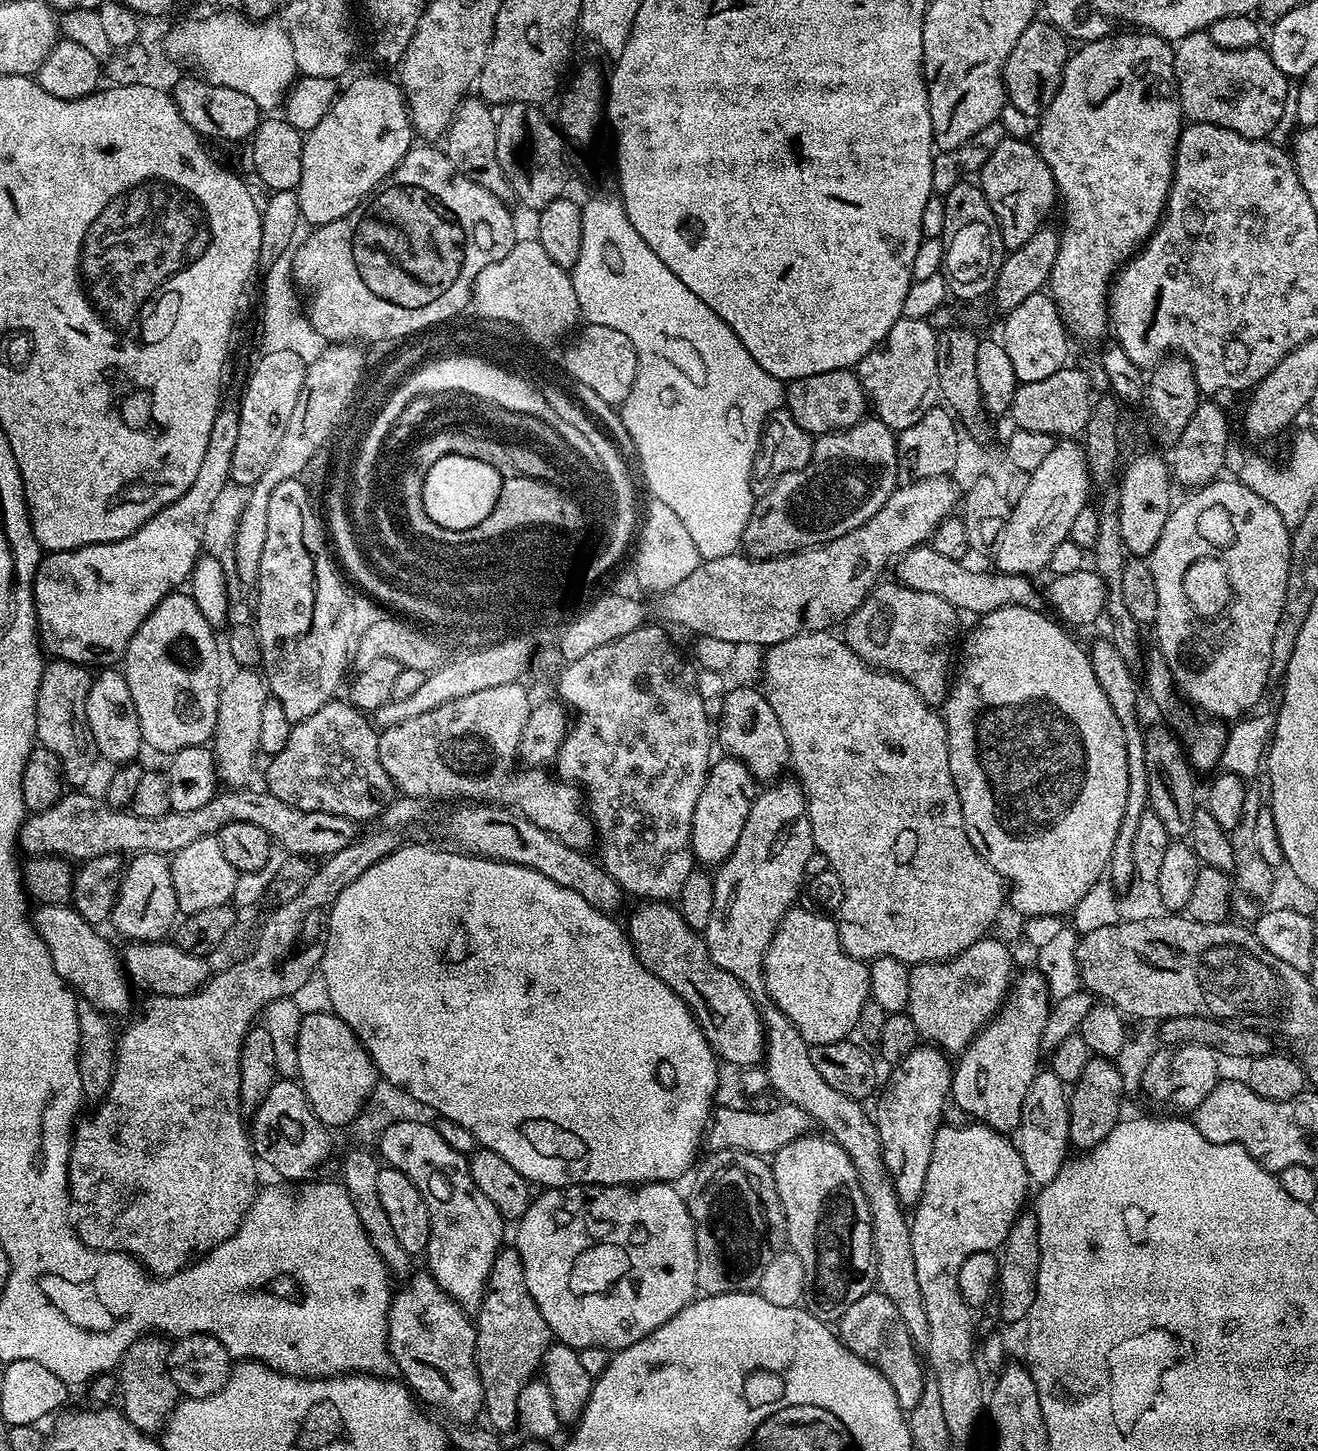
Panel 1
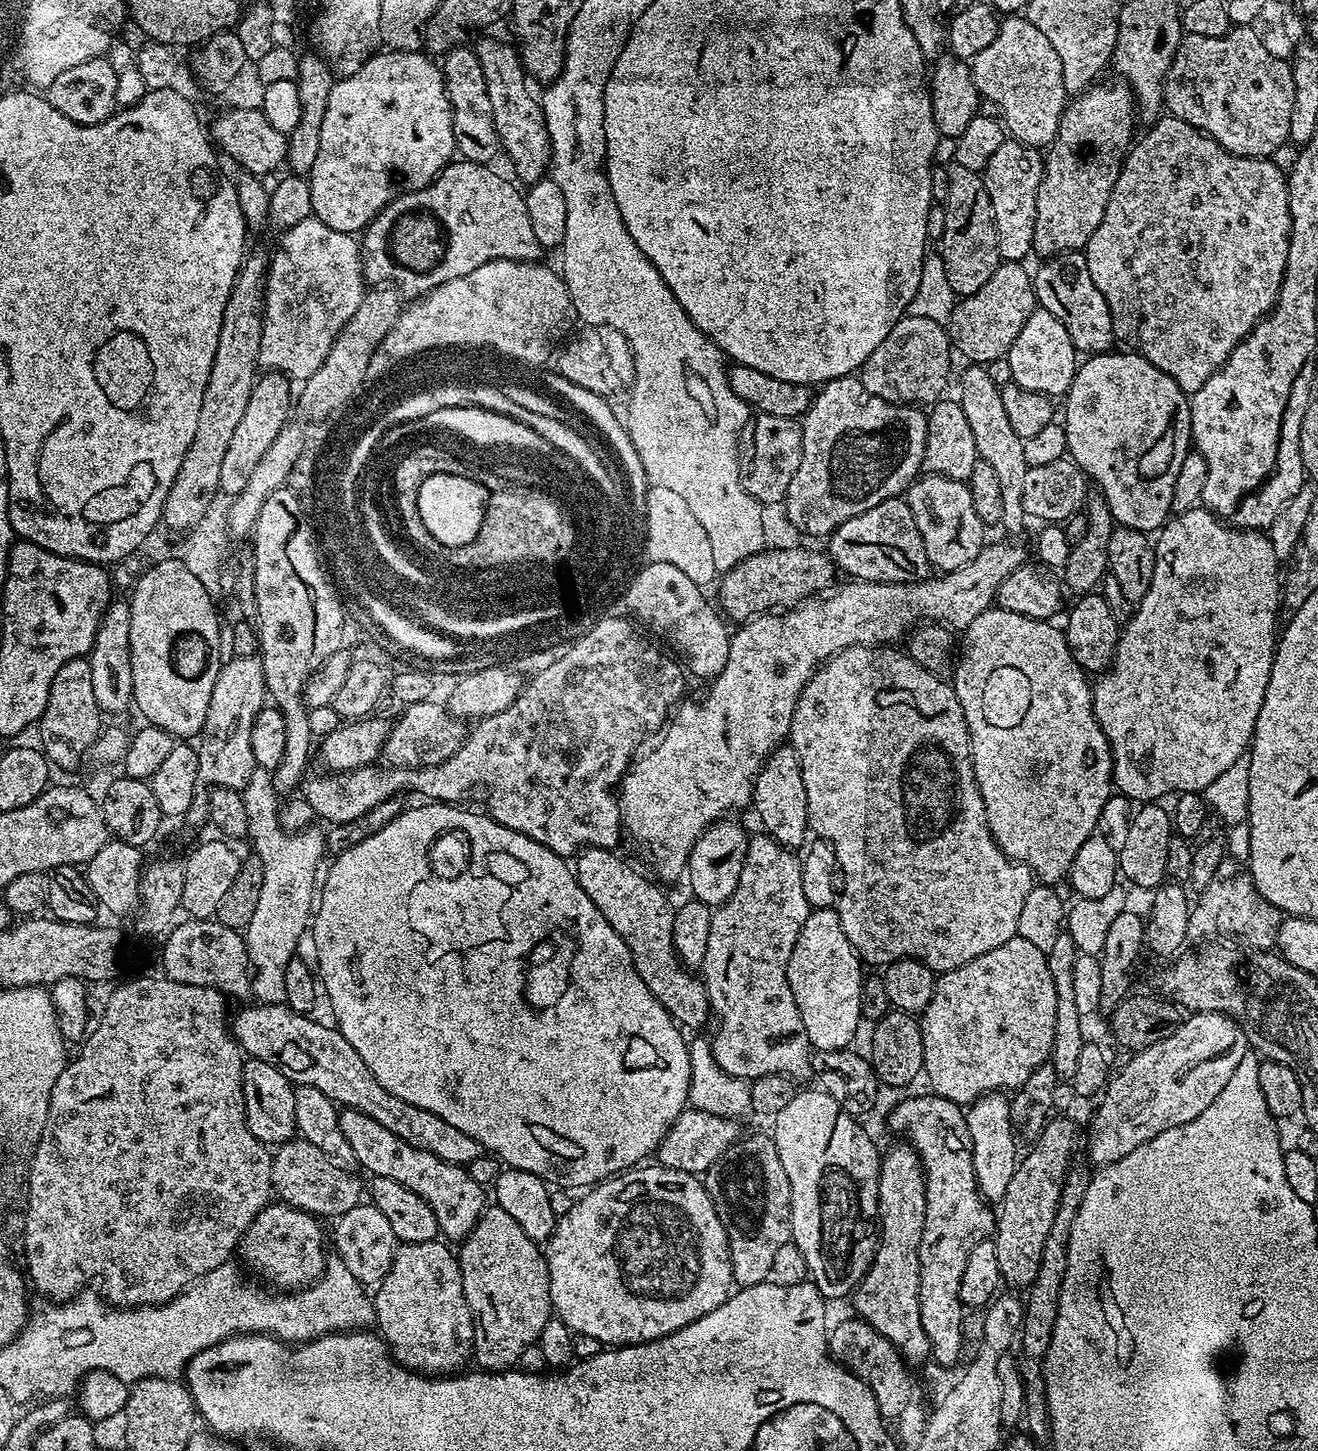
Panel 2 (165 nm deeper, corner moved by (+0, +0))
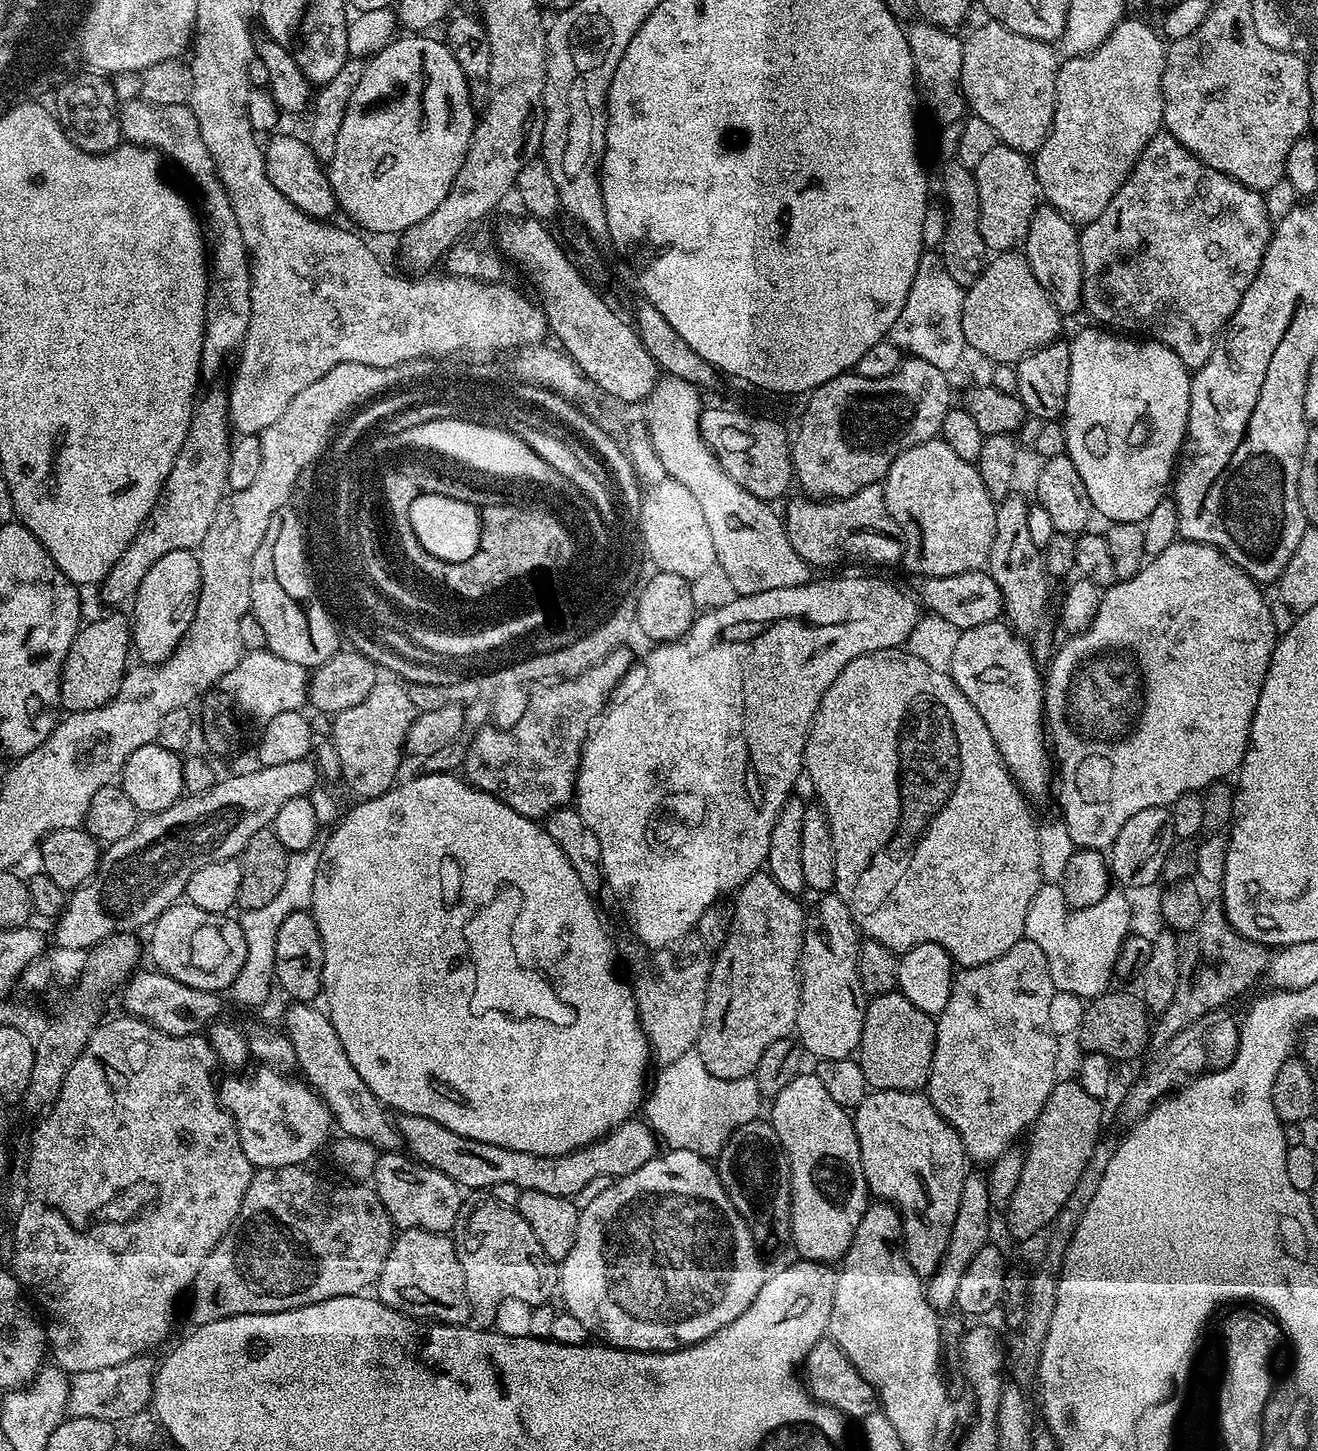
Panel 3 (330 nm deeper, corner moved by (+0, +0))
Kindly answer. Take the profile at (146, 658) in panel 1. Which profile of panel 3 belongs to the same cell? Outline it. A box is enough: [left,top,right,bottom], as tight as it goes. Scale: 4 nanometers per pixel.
[130,550,200,664]

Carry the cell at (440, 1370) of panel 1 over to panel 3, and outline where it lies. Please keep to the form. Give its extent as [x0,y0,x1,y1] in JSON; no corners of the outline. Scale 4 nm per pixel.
[374,1228,472,1325]

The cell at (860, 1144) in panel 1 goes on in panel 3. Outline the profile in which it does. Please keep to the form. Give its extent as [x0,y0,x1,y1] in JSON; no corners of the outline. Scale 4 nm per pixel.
[695,871,805,1078]

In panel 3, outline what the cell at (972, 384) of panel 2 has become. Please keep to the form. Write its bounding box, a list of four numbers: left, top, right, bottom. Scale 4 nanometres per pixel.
[986,494,1050,638]

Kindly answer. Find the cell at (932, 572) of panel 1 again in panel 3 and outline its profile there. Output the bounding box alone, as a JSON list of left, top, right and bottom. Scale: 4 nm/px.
[782,483,906,569]

